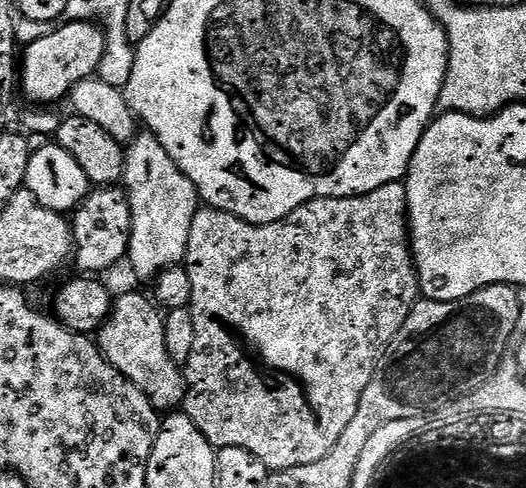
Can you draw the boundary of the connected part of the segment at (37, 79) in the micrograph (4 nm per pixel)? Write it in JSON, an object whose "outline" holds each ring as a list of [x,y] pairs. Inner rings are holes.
{"outline":[[[66,21],[55,33],[38,37],[20,57],[20,89],[34,101],[58,101],[82,81],[93,78],[104,55],[106,35],[93,21]]]}

